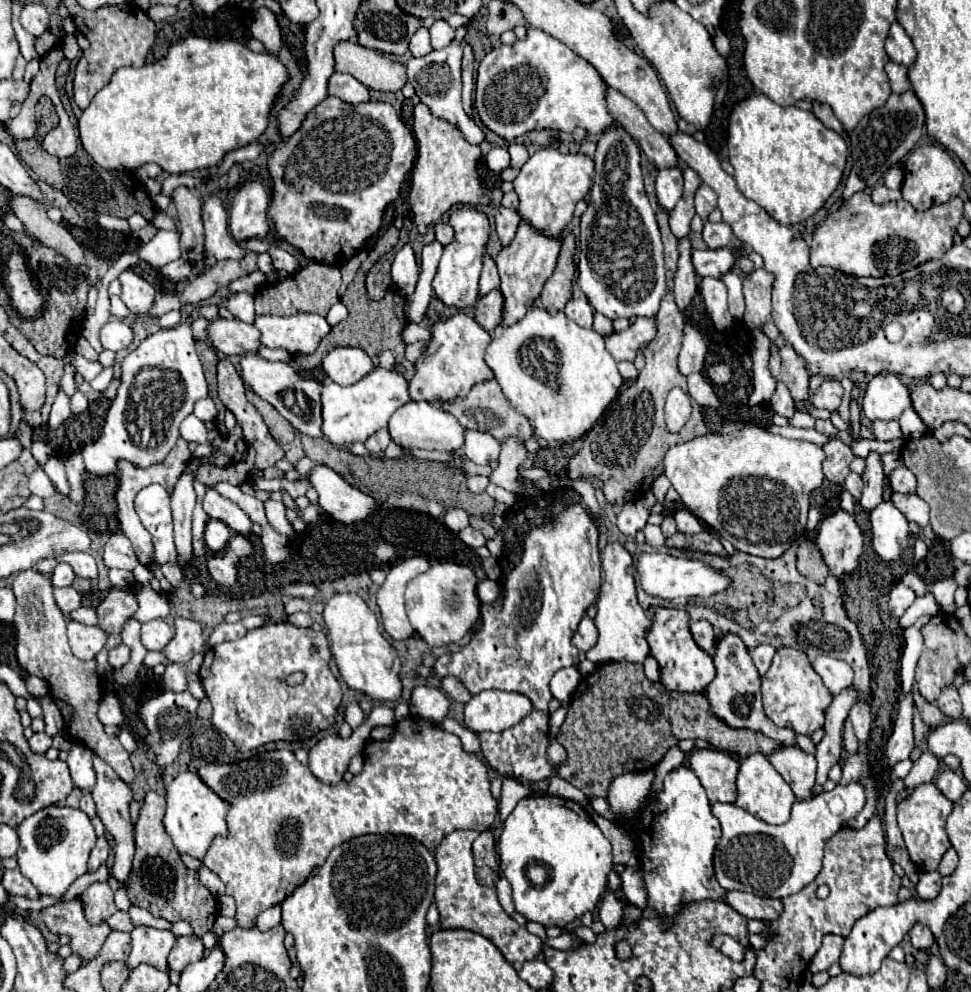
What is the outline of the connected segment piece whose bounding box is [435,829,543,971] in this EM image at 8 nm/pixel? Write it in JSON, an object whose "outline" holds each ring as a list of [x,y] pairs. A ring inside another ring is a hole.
{"outline":[[[453,831],[449,833],[439,849],[435,851],[437,859],[437,881],[435,881],[435,903],[441,917],[443,929],[469,929],[483,937],[487,937],[501,953],[503,957],[515,967],[515,971],[521,969],[521,963],[535,959],[543,951],[543,941],[537,935],[531,935],[527,929],[519,927],[515,919],[511,919],[503,907],[499,905],[497,897],[489,897],[489,889],[477,883],[475,871],[473,871],[473,853],[471,843],[475,841],[479,833],[477,831]]]}

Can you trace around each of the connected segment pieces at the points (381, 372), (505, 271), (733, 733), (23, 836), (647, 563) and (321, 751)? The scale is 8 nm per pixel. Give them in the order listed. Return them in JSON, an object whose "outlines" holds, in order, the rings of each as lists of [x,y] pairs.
{"outlines":[[[[395,363],[391,369],[375,367],[371,373],[367,373],[361,381],[341,387],[337,383],[325,383],[323,385],[323,435],[333,445],[345,445],[345,443],[365,443],[367,437],[371,437],[375,431],[387,427],[389,417],[405,405],[411,397],[407,391],[407,379],[405,369]]],[[[521,219],[513,243],[509,247],[501,249],[501,253],[495,259],[499,275],[501,275],[501,293],[505,297],[503,323],[501,325],[517,323],[527,313],[527,309],[533,305],[533,301],[541,295],[541,289],[543,289],[545,281],[555,271],[557,257],[559,257],[559,251],[561,251],[561,243],[563,243],[563,235],[547,237],[547,235],[539,233],[529,221]]],[[[625,661],[603,663],[603,665],[597,665],[597,669],[579,683],[579,687],[575,689],[571,697],[567,717],[557,735],[557,741],[567,751],[567,763],[559,765],[557,773],[565,781],[581,789],[587,797],[607,797],[607,789],[613,777],[653,769],[661,761],[665,751],[683,739],[705,739],[715,749],[727,751],[741,759],[753,753],[771,755],[783,745],[781,741],[769,739],[767,735],[755,733],[751,729],[731,729],[727,723],[719,721],[715,713],[711,713],[707,705],[707,697],[703,693],[697,693],[697,695],[695,693],[667,693],[661,683],[651,683],[645,677],[643,665],[639,663],[625,663]]],[[[45,807],[25,819],[19,827],[19,851],[17,851],[17,863],[21,873],[39,889],[41,895],[61,897],[69,885],[87,871],[89,853],[95,847],[95,829],[91,825],[91,819],[81,809],[71,807]]],[[[641,553],[637,559],[637,573],[641,579],[641,587],[647,595],[661,599],[689,599],[689,597],[707,597],[719,593],[729,587],[729,579],[725,573],[711,569],[703,561],[687,559],[687,557],[671,557],[663,553]]],[[[371,713],[367,723],[357,727],[349,739],[341,739],[337,735],[327,735],[323,737],[311,751],[309,751],[309,769],[311,773],[327,783],[327,785],[337,785],[343,779],[343,773],[347,771],[347,765],[351,757],[359,755],[363,751],[363,745],[369,737],[371,725],[381,723],[385,725],[387,713]]]]}

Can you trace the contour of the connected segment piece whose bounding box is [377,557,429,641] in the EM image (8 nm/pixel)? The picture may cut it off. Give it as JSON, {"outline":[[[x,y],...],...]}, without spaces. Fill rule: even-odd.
{"outline":[[[411,557],[391,567],[385,583],[377,591],[377,605],[381,609],[383,627],[389,633],[389,637],[395,641],[401,641],[413,635],[413,627],[403,607],[403,591],[413,577],[417,577],[419,573],[425,573],[427,569],[429,569],[429,563],[423,557]]]}

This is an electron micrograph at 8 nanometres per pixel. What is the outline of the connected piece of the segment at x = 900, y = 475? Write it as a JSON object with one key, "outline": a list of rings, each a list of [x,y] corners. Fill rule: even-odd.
{"outline":[[[903,465],[891,471],[889,481],[891,481],[891,489],[897,491],[897,493],[915,493],[917,479],[915,479],[915,475],[913,475],[907,467],[903,467]]]}

